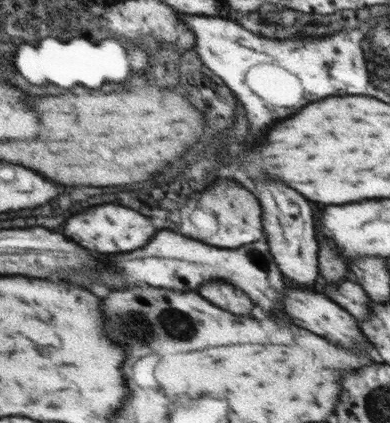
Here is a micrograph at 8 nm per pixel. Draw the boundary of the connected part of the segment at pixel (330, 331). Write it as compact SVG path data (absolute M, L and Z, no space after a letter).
M287 288L287 298L283 298L283 312L291 318L293 324L315 332L333 344L353 348L363 342L364 334L359 328L359 321L342 306L337 306L337 303L325 294L317 294L317 292L309 292L301 288Z

